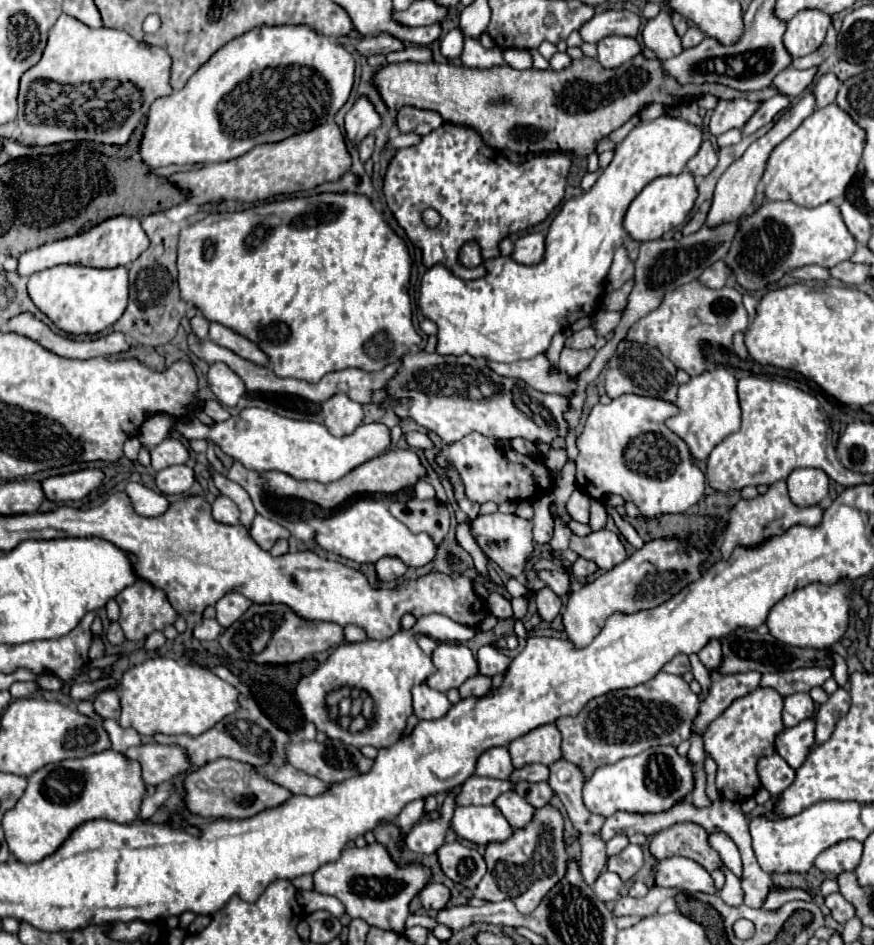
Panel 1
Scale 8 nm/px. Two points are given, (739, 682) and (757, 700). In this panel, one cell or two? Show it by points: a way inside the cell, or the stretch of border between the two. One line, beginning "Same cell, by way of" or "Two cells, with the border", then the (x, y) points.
Two cells, with the border (703, 734), (708, 725), (716, 717), (719, 717), (736, 699), (745, 697), (748, 693), (758, 689), (759, 686)

